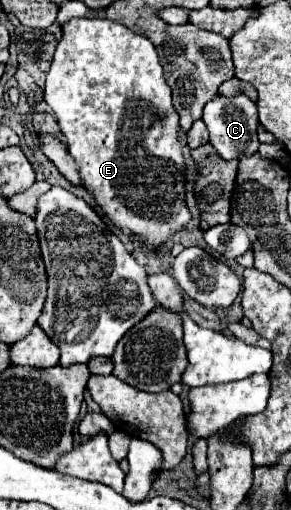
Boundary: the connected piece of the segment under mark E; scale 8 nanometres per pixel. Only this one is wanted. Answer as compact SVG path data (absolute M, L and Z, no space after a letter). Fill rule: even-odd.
M74 17L62 23L62 39L46 75L44 101L56 113L68 153L78 165L82 187L118 229L142 239L144 247L160 247L190 223L178 113L172 105L172 91L164 79L160 57L148 37L110 19Z

